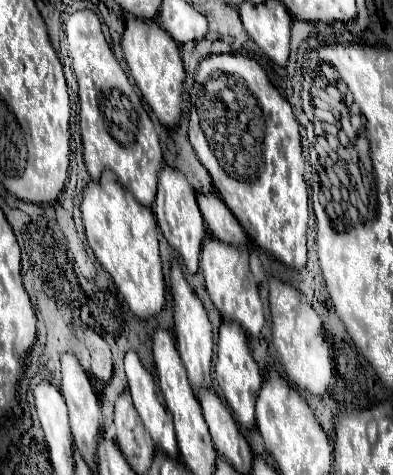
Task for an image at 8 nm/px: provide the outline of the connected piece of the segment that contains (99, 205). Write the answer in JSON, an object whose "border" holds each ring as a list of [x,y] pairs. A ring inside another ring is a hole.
{"border":[[[104,170],[98,182],[88,182],[88,186],[84,188],[80,210],[88,244],[96,260],[112,276],[130,310],[138,318],[150,318],[158,314],[166,302],[166,286],[152,210],[138,204],[132,194],[118,184],[112,170]]]}

